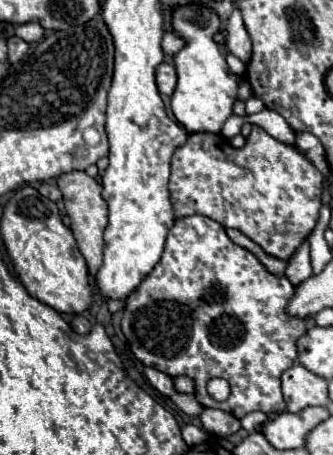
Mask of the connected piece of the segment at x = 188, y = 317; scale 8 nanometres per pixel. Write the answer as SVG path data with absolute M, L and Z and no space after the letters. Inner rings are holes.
M204 215L180 217L168 233L158 265L128 295L122 333L136 359L146 367L154 367L170 377L192 377L196 381L196 397L204 407L222 409L236 419L242 419L252 411L282 413L286 411L286 403L280 389L280 377L298 361L296 343L308 331L302 319L292 317L286 311L292 297L294 285L284 275L270 273L254 253L234 245L220 223ZM212 377L222 377L232 387L230 397L222 403L214 403L206 393L206 383Z

